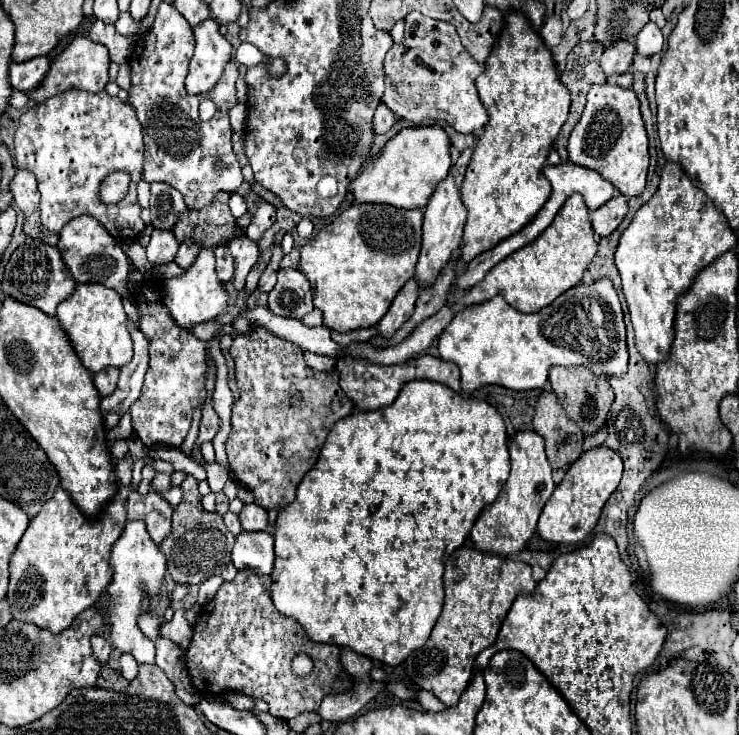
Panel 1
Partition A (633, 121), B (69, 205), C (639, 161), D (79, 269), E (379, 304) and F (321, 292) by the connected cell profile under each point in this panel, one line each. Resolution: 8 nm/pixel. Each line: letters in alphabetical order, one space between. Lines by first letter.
A C
B
D
E F

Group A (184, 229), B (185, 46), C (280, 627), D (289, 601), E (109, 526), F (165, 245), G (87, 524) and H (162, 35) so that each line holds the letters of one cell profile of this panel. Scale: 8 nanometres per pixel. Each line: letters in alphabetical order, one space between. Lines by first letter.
A
B H
C
D
E G
F

